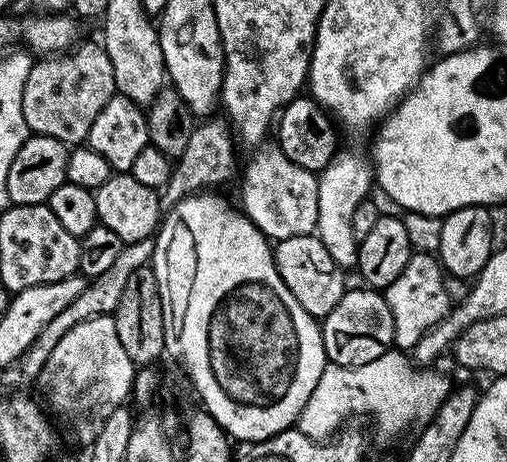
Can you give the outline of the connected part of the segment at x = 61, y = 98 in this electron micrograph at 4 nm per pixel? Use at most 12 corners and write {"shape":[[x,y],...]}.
{"shape":[[106,47],[39,57],[24,80],[30,133],[70,148],[116,97]]}

